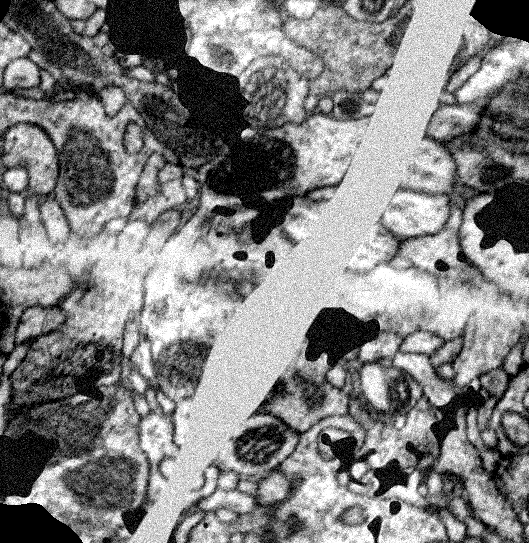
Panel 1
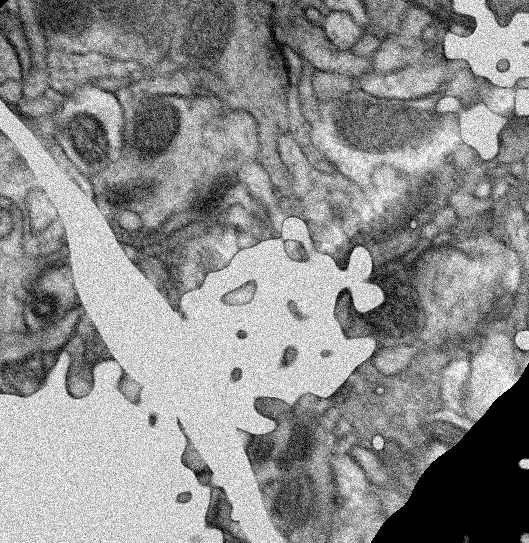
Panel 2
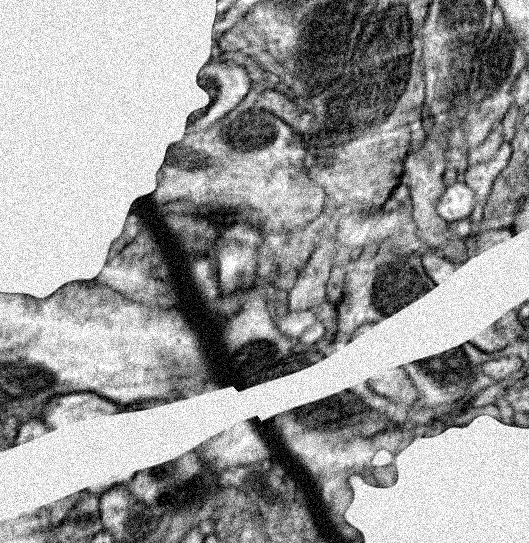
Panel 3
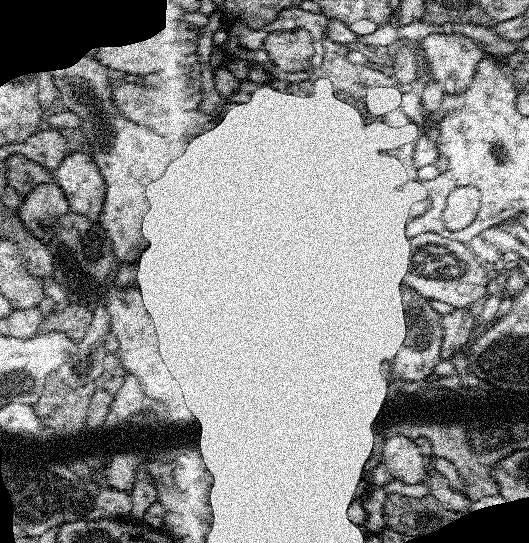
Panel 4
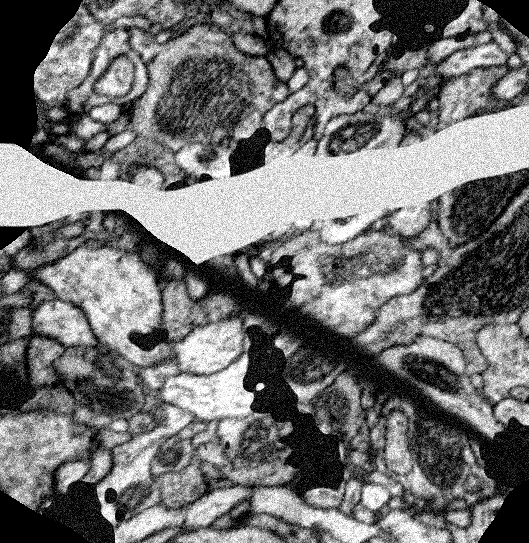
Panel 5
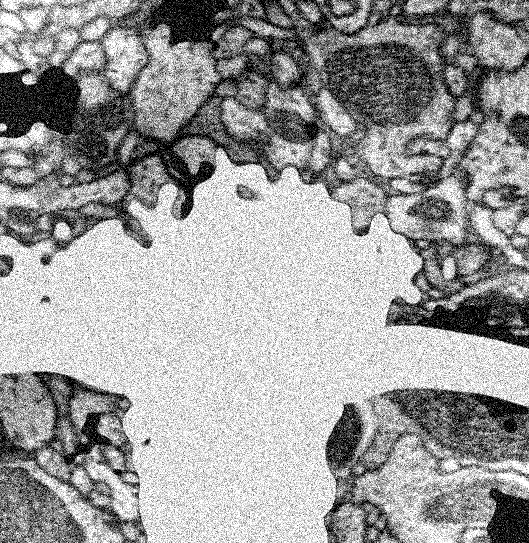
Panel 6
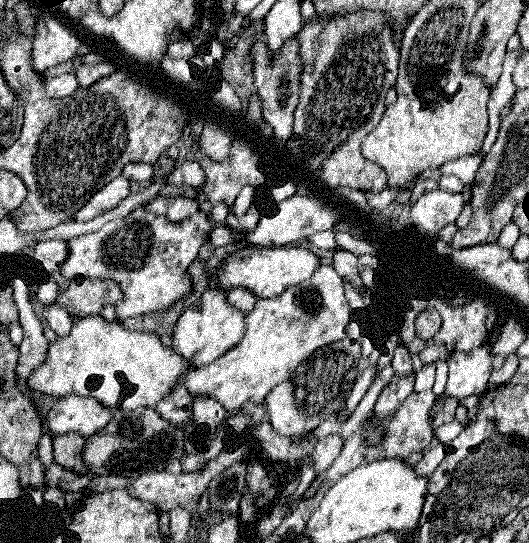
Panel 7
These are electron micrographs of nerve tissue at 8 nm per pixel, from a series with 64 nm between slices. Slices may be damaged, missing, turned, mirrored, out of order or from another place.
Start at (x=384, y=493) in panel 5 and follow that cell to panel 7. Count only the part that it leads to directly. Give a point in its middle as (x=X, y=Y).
(x=426, y=379)

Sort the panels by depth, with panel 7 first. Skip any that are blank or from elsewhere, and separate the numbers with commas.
7, 6, 5, 4, 3, 2, 1

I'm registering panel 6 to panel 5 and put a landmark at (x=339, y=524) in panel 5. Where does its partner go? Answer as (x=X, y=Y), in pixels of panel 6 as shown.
(x=96, y=454)

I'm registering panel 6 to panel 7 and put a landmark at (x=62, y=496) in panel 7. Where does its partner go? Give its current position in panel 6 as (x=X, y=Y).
(x=47, y=52)

